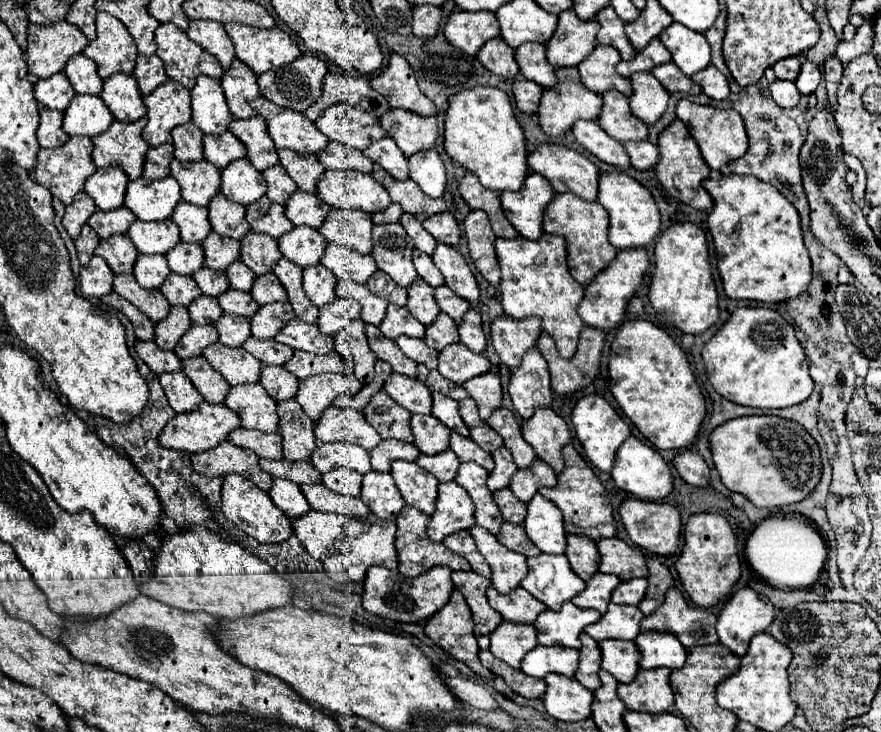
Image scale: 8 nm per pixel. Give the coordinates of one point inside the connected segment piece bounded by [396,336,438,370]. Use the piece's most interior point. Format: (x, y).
(414, 348)

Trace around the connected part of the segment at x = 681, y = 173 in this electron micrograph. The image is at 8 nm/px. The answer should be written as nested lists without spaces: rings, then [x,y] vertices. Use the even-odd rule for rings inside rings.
[[[674,120],[658,140],[658,150],[660,150],[660,162],[656,164],[656,176],[660,184],[676,198],[680,198],[684,204],[692,206],[694,210],[710,210],[712,208],[712,198],[710,194],[702,188],[702,180],[710,176],[710,168],[706,166],[696,140],[690,136],[688,126],[682,120]]]

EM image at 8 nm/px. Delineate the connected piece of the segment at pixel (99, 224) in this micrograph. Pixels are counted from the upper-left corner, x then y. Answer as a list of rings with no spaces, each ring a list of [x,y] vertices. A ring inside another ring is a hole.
[[[120,206],[120,208],[110,210],[110,212],[96,210],[88,218],[88,224],[96,230],[96,234],[100,238],[110,238],[112,234],[126,234],[134,220],[136,220],[136,216],[128,208]]]

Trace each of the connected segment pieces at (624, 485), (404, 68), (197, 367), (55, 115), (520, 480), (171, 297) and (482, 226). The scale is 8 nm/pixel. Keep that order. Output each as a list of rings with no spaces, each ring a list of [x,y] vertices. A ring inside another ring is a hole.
[[[630,436],[620,446],[620,452],[616,454],[614,470],[610,472],[610,476],[614,478],[614,482],[616,482],[616,486],[620,490],[626,490],[626,492],[634,494],[636,498],[644,498],[644,500],[662,500],[662,498],[666,498],[674,490],[672,470],[666,464],[666,460],[652,446],[644,444],[636,436]]]
[[[392,54],[388,68],[370,84],[376,92],[388,98],[392,108],[410,110],[420,116],[436,116],[436,104],[420,92],[410,64],[400,54]]]
[[[204,356],[182,360],[184,374],[192,380],[196,390],[202,394],[202,398],[210,404],[222,404],[230,392],[230,384],[222,378],[220,372],[216,372]]]
[[[44,110],[40,114],[40,126],[38,126],[38,144],[42,148],[56,148],[68,142],[68,134],[62,130],[62,120],[64,114],[56,110]]]
[[[536,460],[536,464],[532,464],[532,468],[516,472],[516,476],[512,478],[510,490],[516,494],[516,498],[520,498],[522,502],[528,502],[540,488],[544,488],[544,486],[552,488],[556,484],[556,480],[558,480],[556,472],[546,462]]]
[[[170,274],[168,280],[164,280],[164,284],[160,286],[160,292],[172,306],[188,306],[192,300],[202,296],[198,284],[194,284],[190,276],[180,274]]]
[[[474,210],[466,216],[464,236],[466,236],[470,256],[478,268],[478,272],[490,284],[500,284],[500,264],[498,264],[496,250],[494,250],[496,234],[492,232],[488,214],[484,210]]]

